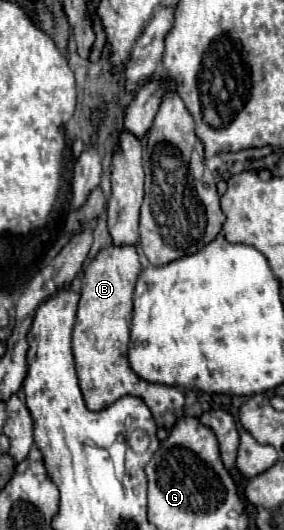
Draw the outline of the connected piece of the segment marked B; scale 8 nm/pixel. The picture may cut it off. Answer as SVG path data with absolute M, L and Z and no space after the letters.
M110 246L108 250L100 250L100 254L88 264L78 302L78 316L72 332L76 372L84 402L90 410L104 410L124 394L138 396L152 410L156 426L170 432L184 416L184 394L176 386L162 386L142 380L132 372L128 364L132 296L140 270L142 266L134 246Z

